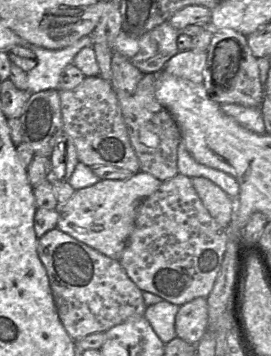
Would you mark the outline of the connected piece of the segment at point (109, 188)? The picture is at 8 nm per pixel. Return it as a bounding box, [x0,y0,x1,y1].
[56,171,162,260]

